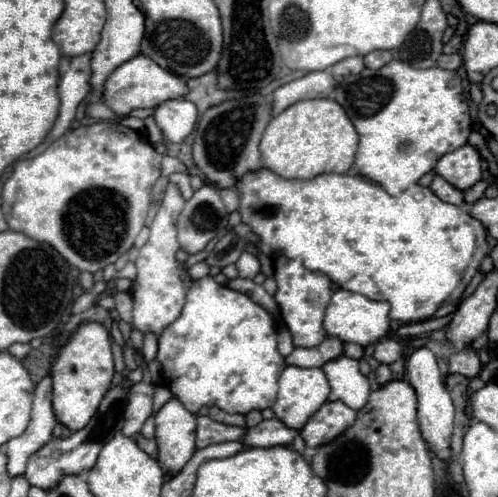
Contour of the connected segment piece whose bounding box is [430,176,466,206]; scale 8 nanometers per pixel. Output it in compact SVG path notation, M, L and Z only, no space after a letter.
M434 176L432 184L430 184L432 192L436 192L436 196L440 196L440 200L456 204L456 206L464 206L464 192L458 190L456 186L452 186L450 182L446 182L442 176Z

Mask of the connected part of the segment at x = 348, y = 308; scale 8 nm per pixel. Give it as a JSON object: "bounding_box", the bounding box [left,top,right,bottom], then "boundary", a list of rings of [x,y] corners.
{"bounding_box":[324,290,390,346],"boundary":[[[336,290],[324,316],[324,328],[330,336],[340,338],[342,342],[356,342],[360,346],[370,346],[384,338],[390,330],[390,318],[388,318],[388,302],[374,302],[362,294],[348,292],[348,290]]]}

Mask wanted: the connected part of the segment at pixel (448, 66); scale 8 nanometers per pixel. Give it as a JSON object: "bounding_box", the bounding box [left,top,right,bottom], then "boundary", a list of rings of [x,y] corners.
{"bounding_box":[438,54,462,70],"boundary":[[[442,54],[440,60],[438,60],[438,66],[444,68],[444,70],[458,70],[460,64],[462,64],[462,56],[460,54],[450,54],[450,56]]]}

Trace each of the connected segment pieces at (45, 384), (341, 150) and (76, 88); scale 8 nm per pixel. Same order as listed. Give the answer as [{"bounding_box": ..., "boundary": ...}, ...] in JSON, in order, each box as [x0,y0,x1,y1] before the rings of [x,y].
[{"bounding_box":[6,376,56,476],"boundary":[[[44,376],[34,392],[34,404],[32,404],[32,420],[24,434],[12,438],[6,444],[8,454],[8,472],[12,476],[24,474],[28,458],[40,450],[50,438],[52,428],[56,426],[56,416],[52,410],[52,378]]]},{"bounding_box":[260,100,358,180],"boundary":[[[300,100],[286,108],[280,116],[274,116],[264,130],[264,136],[260,140],[260,152],[262,152],[262,162],[264,168],[282,176],[282,178],[298,178],[298,180],[310,180],[316,178],[318,174],[324,172],[334,172],[334,174],[344,174],[350,170],[354,164],[354,154],[356,154],[356,144],[358,136],[356,130],[352,128],[352,122],[348,116],[344,116],[344,108],[336,104],[334,100]]]},{"bounding_box":[44,54,92,148],"boundary":[[[82,54],[70,60],[70,70],[60,78],[58,82],[58,94],[60,94],[60,110],[58,110],[58,118],[54,122],[54,128],[50,130],[50,134],[44,140],[44,148],[48,144],[52,144],[54,140],[58,140],[72,124],[76,108],[84,102],[84,98],[90,92],[90,76],[92,76],[92,68],[90,68],[90,54]]]}]

